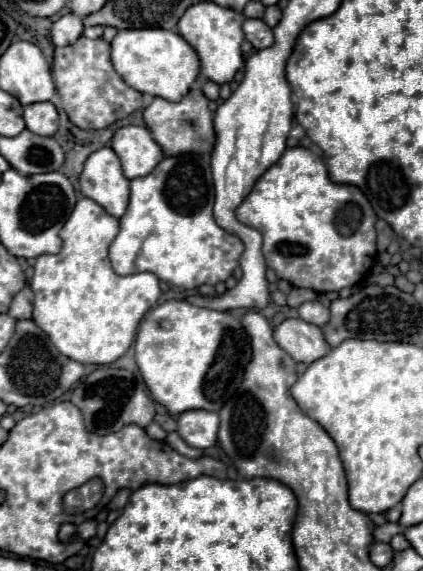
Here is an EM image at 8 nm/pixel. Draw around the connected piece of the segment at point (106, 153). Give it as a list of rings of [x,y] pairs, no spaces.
[[[111,148],[93,152],[79,176],[81,196],[97,202],[113,218],[121,218],[129,202],[129,180],[123,176],[121,162]]]

